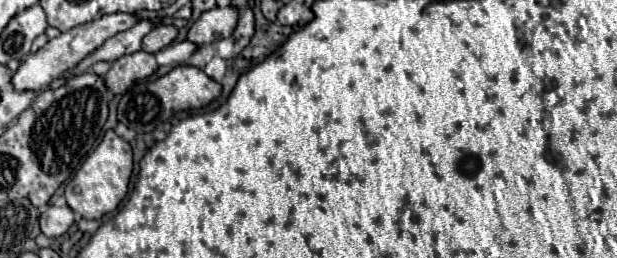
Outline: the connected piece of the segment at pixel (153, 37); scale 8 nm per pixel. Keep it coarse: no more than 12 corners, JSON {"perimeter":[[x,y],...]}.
{"perimeter":[[160,25],[142,39],[146,53],[156,53],[178,35],[174,25]]}

